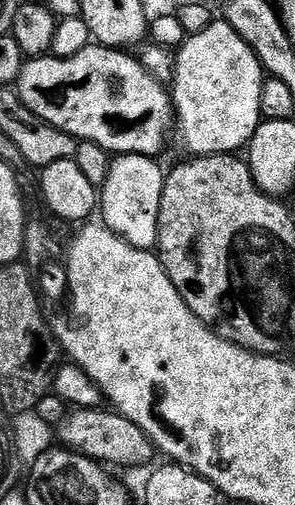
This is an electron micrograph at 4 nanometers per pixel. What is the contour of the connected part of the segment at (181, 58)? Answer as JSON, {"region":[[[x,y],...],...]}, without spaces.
{"region":[[[213,21],[202,31],[191,34],[177,50],[172,85],[173,110],[176,112],[176,127],[182,130],[182,139],[191,156],[229,155],[238,153],[249,144],[256,133],[262,115],[262,85],[264,68],[232,25]]]}

